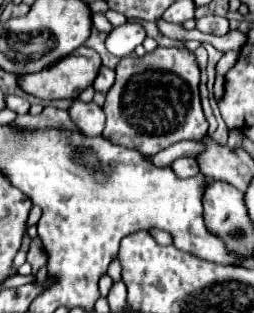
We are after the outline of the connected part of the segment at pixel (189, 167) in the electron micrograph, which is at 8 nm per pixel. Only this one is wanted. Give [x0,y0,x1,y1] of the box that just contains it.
[171,157,199,177]

